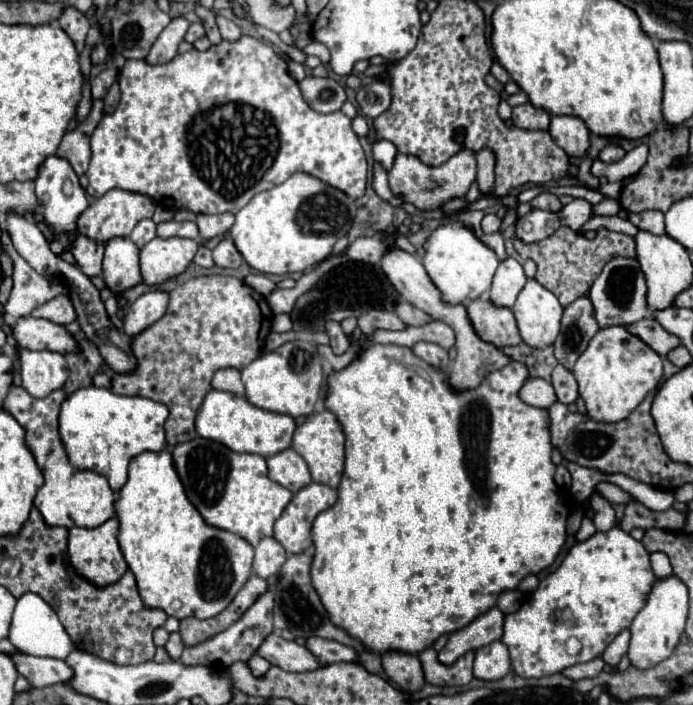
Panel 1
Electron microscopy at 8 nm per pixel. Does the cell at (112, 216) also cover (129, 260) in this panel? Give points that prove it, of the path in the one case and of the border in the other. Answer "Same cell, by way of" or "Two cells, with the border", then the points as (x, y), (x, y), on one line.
Two cells, with the border (104, 246), (109, 241), (111, 241), (111, 239), (115, 239), (115, 237), (129, 238)

